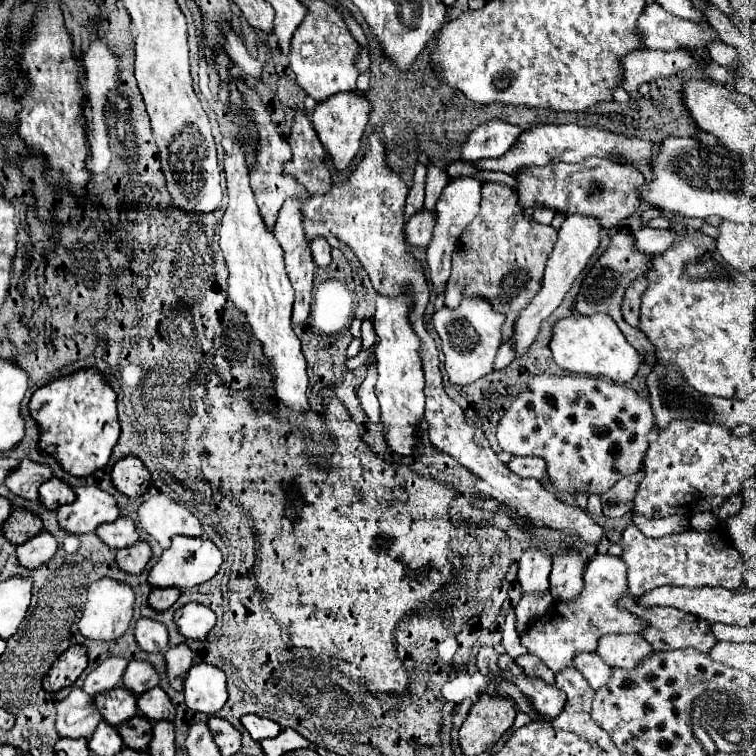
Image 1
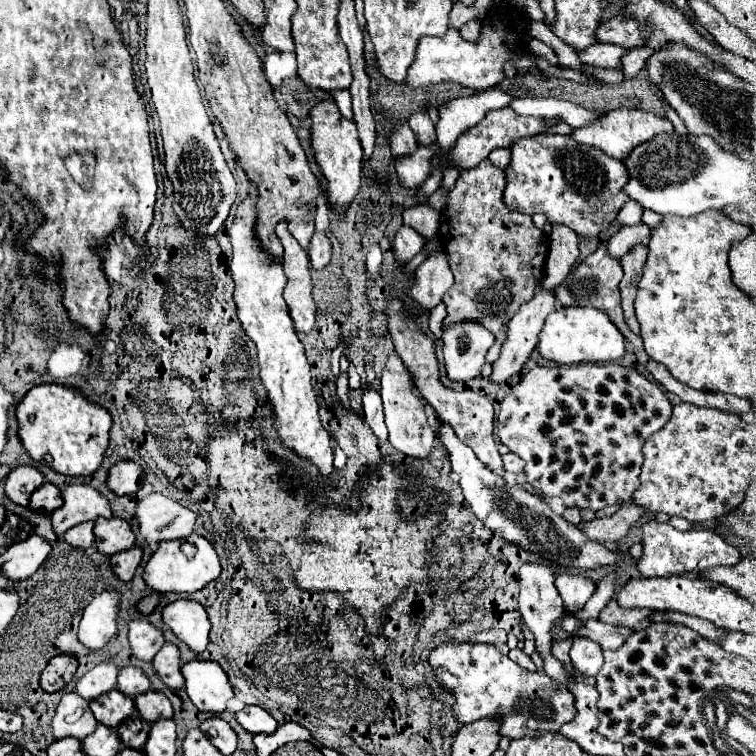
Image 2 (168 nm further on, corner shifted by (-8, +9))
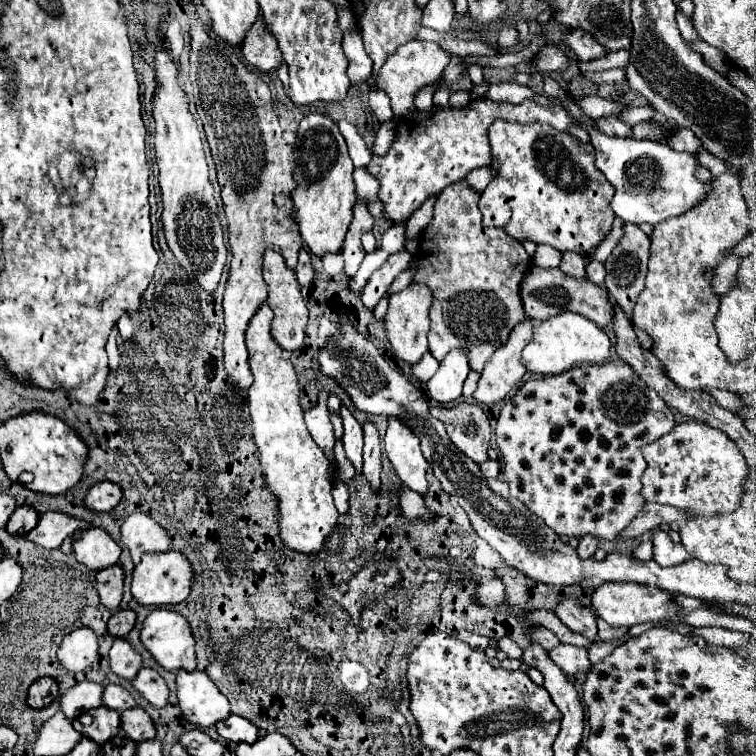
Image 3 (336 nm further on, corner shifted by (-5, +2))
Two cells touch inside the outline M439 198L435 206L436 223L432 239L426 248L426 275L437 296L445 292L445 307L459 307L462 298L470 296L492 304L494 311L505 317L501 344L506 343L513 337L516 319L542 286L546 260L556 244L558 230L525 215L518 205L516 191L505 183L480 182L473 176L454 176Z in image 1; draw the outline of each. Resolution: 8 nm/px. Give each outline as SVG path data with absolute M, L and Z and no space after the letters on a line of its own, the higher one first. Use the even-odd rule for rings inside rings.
M454 176L436 204L436 223L433 235L426 248L426 275L429 276L430 283L436 295L442 295L446 290L446 284L451 275L451 256L454 246L458 242L462 231L467 229L470 222L478 215L481 200L481 182L473 176Z
M481 182L478 215L462 231L451 256L451 275L446 284L444 306L459 307L462 298L477 296L504 315L502 343L513 337L516 319L542 286L546 260L551 255L558 230L535 221L518 205L514 188L505 183Z

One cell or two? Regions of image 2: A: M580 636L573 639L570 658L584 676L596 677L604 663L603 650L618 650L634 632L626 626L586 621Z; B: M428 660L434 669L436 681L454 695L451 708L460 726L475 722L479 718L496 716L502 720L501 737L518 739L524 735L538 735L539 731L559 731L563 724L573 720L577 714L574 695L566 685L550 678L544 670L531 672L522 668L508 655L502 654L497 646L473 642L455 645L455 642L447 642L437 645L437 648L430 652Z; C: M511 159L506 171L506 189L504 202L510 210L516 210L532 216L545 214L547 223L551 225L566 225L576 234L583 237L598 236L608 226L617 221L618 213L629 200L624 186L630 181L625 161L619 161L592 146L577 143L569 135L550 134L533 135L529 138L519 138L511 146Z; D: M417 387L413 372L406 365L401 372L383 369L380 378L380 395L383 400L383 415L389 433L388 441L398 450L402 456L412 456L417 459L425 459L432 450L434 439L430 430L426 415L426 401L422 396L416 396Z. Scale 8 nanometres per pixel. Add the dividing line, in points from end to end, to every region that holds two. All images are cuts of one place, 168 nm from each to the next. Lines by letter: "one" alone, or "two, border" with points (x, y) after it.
A: two, border (580, 636), (589, 637), (603, 649)
B: one
C: one
D: one

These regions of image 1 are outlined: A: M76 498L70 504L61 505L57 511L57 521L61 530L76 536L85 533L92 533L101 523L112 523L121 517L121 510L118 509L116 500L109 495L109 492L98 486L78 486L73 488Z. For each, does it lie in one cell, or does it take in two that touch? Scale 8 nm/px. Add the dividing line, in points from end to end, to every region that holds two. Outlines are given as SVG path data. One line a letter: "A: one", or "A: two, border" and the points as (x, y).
A: one

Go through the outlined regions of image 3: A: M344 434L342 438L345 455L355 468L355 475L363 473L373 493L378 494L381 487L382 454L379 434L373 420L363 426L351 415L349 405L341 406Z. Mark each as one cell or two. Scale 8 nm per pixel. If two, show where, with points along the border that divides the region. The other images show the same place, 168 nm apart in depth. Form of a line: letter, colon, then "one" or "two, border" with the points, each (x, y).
A: two, border (362, 426), (362, 449), (362, 472)

